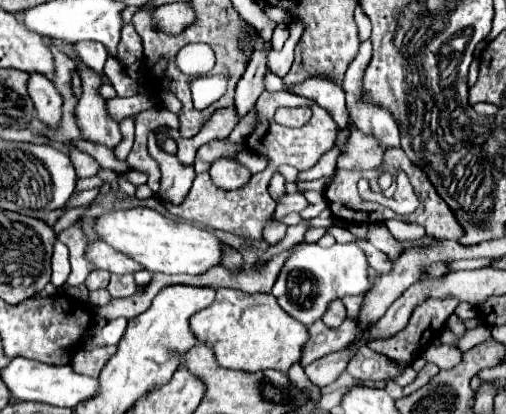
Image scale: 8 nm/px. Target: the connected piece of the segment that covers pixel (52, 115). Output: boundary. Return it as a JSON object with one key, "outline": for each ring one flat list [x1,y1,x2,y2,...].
{"outline":[[29,72,29,82,27,82,27,92,35,104,37,116,49,124,57,126,61,118,61,96,53,88,53,84,39,72]]}

